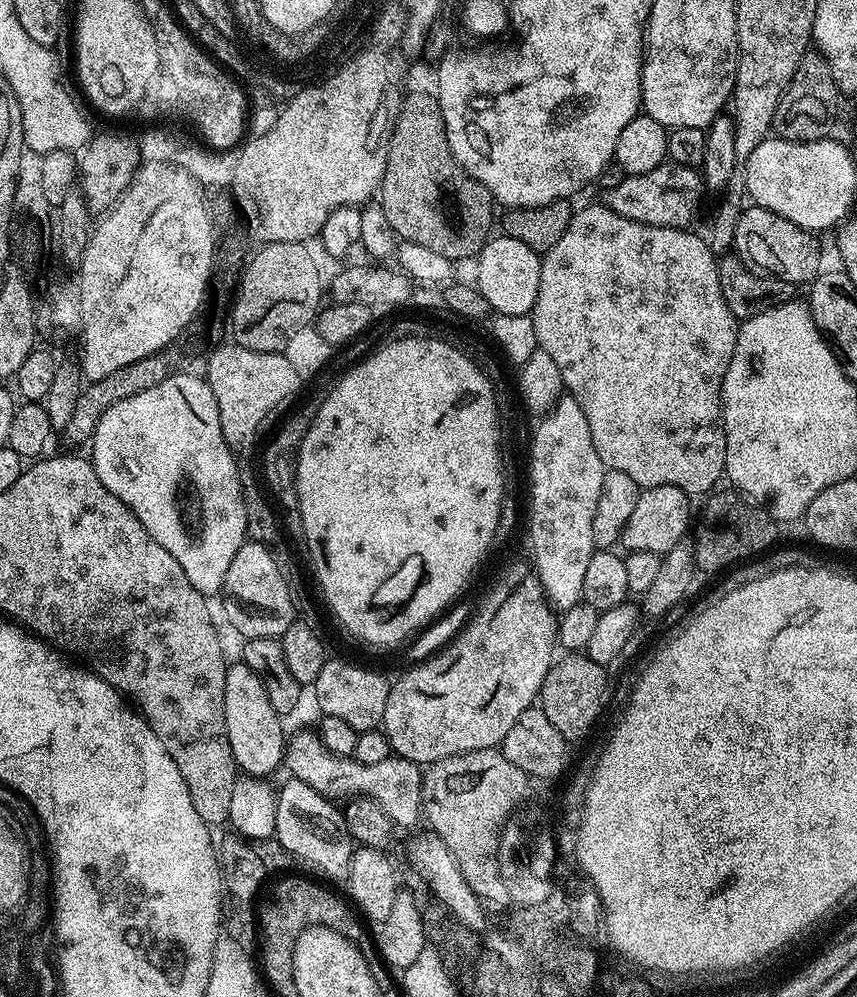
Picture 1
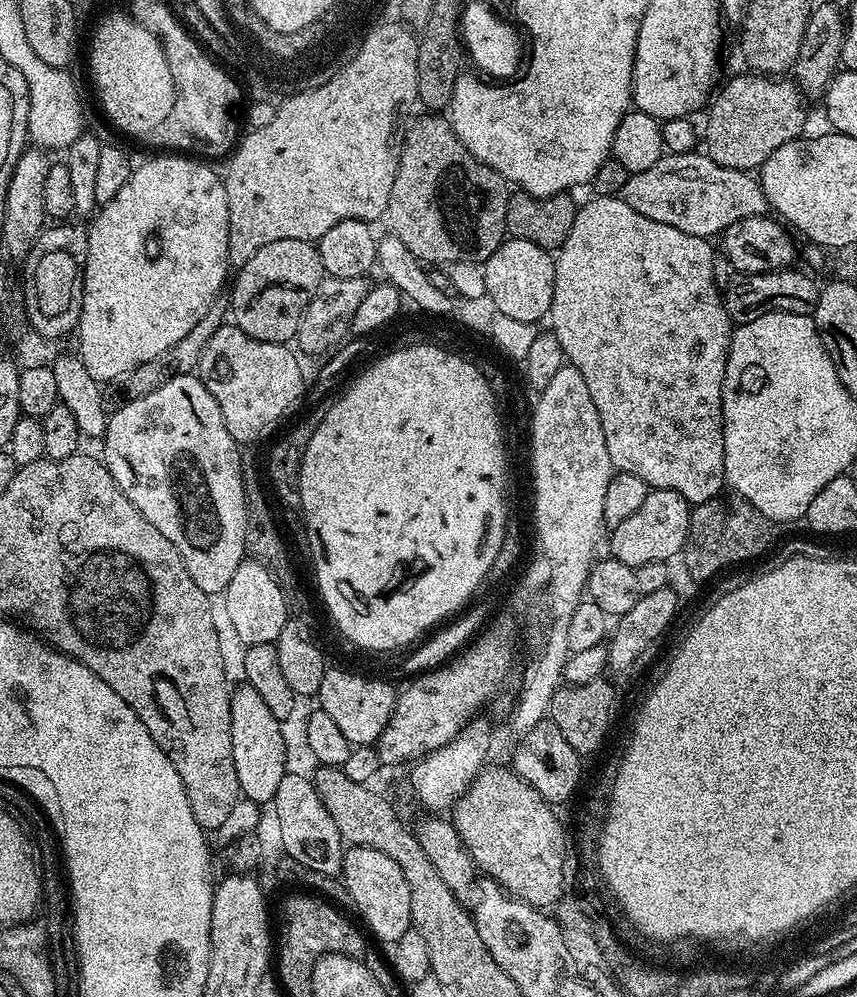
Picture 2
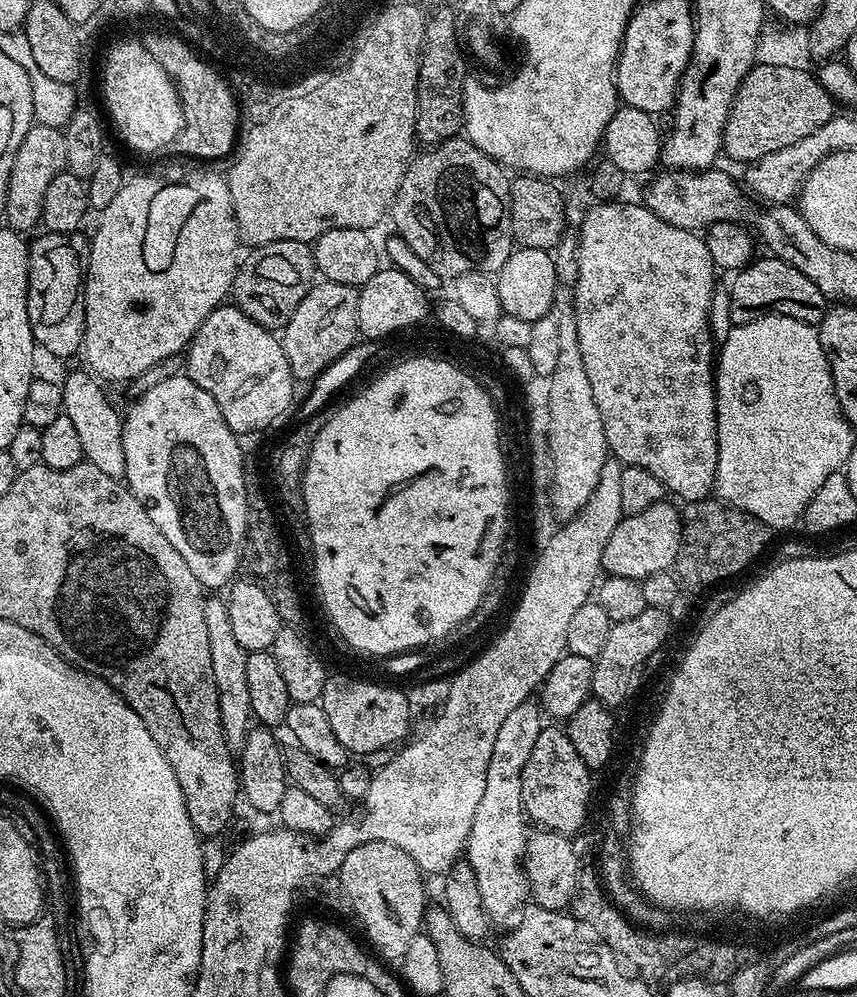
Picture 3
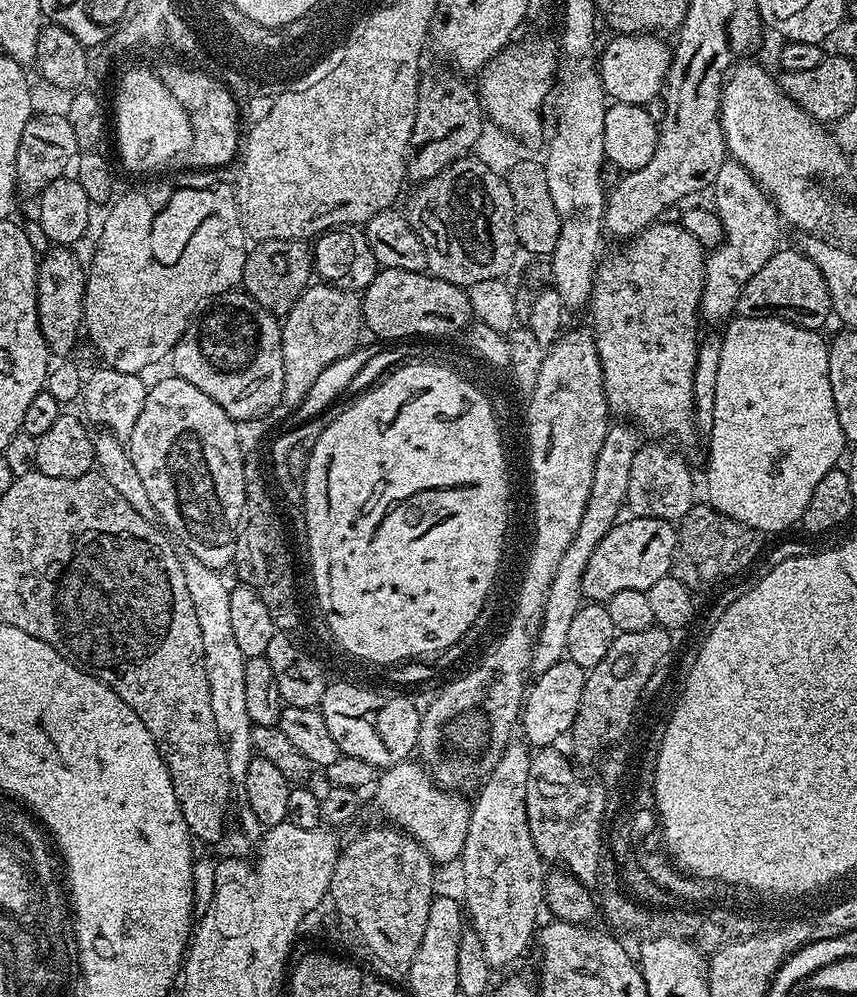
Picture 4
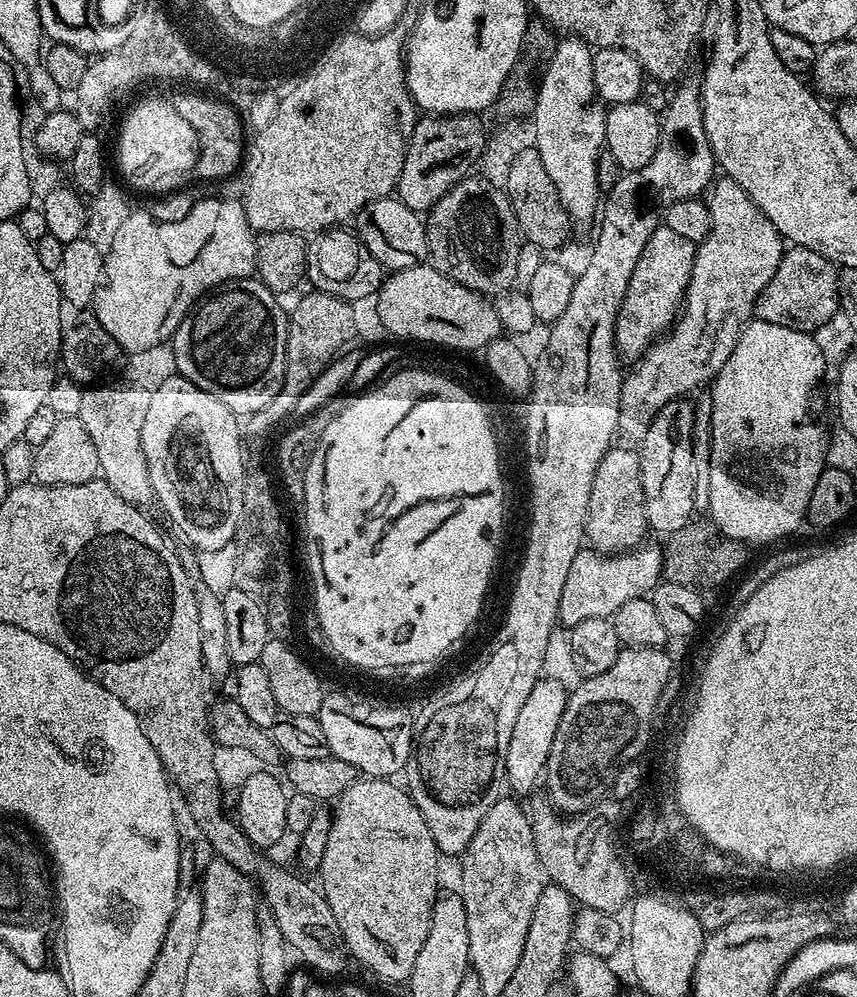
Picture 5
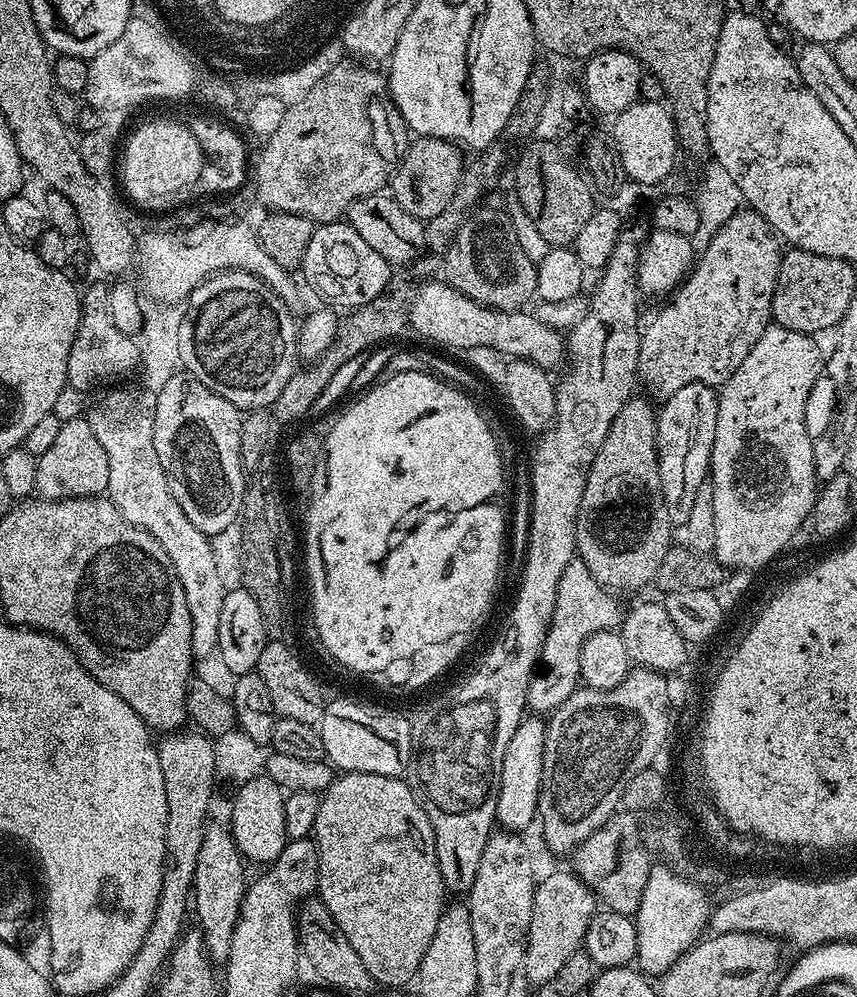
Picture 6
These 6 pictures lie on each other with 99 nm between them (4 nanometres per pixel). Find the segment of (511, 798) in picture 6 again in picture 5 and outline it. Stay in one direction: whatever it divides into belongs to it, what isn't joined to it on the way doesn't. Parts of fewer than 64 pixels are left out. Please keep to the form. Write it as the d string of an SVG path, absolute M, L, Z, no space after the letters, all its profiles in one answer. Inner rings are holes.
M542 678L530 690L518 718L514 722L514 734L510 734L510 746L506 746L506 784L516 792L528 792L545 775L550 746L554 746L554 734L558 734L558 722L562 722L562 710L566 710L569 689L560 680Z

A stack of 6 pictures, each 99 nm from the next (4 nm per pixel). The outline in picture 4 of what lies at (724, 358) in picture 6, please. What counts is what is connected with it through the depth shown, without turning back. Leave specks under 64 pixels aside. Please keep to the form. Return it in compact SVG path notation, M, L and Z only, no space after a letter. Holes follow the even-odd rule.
M725 159L722 170L718 170L718 178L714 178L710 189L711 203L714 205L716 216L724 227L724 241L718 247L707 253L704 261L704 289L700 299L700 314L705 321L727 321L736 312L736 303L750 278L770 262L772 255L781 247L780 228L782 229L782 217L776 211L776 205L772 199L764 193L752 180L752 175L740 165L737 160ZM612 422L606 430L606 438L602 438L602 450L598 450L598 458L594 462L594 482L590 486L590 498L586 502L578 534L574 534L570 546L566 546L566 554L562 554L562 562L558 562L558 570L554 570L554 578L546 594L544 614L540 617L540 632L536 634L536 644L532 648L530 668L533 673L550 670L550 666L565 659L568 651L566 634L582 603L580 583L586 562L594 546L598 546L598 542L602 542L602 538L606 538L608 531L621 519L620 508L622 512L626 504L626 486L630 486L630 462L634 462L634 454L642 443L641 437L632 436L632 432L634 433L634 428L631 423Z

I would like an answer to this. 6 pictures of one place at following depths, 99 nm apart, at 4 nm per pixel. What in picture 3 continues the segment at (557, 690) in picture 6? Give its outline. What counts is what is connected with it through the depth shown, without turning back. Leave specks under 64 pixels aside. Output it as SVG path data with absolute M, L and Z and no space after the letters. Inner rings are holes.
M667 499L660 500L654 506L646 506L646 510L625 516L618 522L614 534L610 534L610 538L606 542L606 550L602 550L600 566L607 575L642 581L650 574L667 572L675 565L682 542L683 522L681 520L681 509L668 503Z

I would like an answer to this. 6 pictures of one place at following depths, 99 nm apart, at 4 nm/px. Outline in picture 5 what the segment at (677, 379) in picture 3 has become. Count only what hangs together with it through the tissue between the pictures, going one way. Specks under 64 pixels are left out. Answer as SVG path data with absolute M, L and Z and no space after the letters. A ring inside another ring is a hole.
M663 226L650 234L650 242L646 242L646 250L642 250L634 274L630 274L630 286L616 316L616 350L625 361L639 360L676 323L694 270L696 245Z

